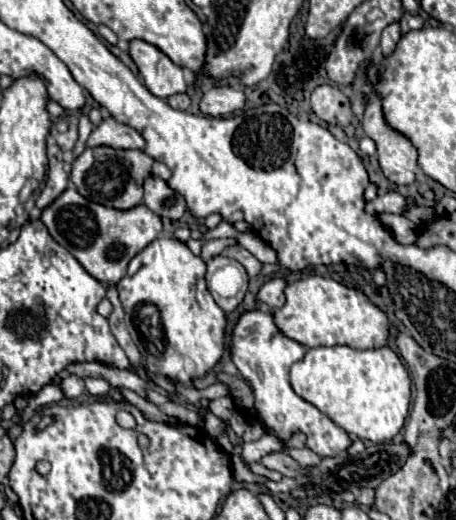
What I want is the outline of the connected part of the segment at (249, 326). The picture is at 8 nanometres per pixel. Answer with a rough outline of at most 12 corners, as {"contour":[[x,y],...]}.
{"contour":[[245,312],[231,360],[255,412],[281,440],[305,432],[319,458],[347,456],[349,434],[293,392],[307,348]]}

